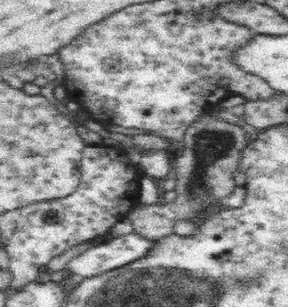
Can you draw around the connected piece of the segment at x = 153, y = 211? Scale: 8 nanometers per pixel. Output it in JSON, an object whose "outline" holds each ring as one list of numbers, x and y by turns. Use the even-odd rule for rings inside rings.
{"outline":[[218,106,208,108,203,114,192,121,186,129,183,140,185,145,176,156,174,179,177,181,174,191,176,198,169,203,159,202,157,207,139,203,127,214,132,223,132,232,148,241,156,241,173,233,178,220,194,220,203,209,218,204,220,199,228,197,236,188,234,174,238,171,244,147,250,141,248,133,236,120,220,120,211,112,220,109]]}

